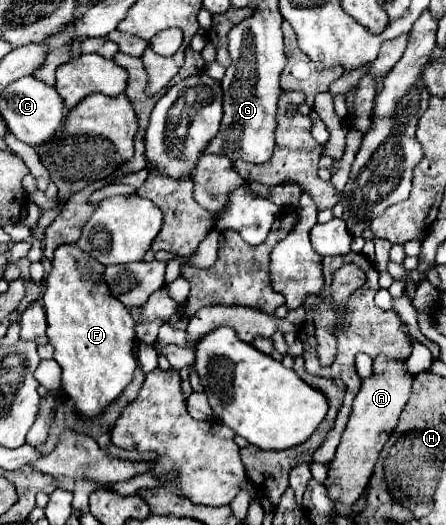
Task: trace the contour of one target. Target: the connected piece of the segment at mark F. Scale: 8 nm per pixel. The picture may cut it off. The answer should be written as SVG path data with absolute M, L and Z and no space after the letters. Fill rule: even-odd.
M76 243L60 245L54 251L52 269L44 285L48 341L56 349L54 359L62 367L62 391L74 401L82 417L94 419L132 381L136 369L132 355L136 323L130 311L112 297L104 281L104 265Z

